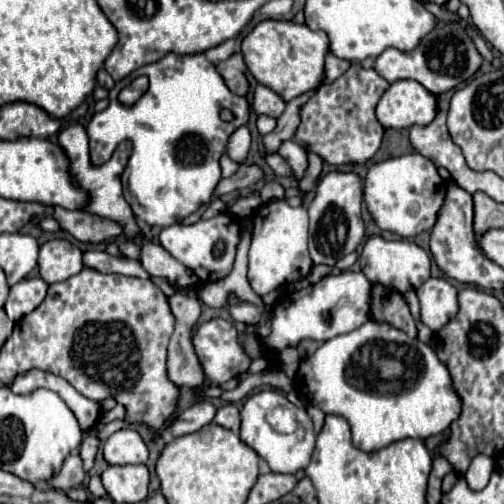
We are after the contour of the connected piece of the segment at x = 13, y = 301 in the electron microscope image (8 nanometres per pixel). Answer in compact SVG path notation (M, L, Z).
M41 277L33 279L23 279L15 283L9 291L9 299L5 305L5 311L11 321L19 321L23 315L31 313L39 303L45 299L47 293L47 283Z

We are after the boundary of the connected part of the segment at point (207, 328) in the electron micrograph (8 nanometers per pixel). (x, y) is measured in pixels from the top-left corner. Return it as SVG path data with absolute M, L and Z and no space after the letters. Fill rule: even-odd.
M211 319L211 321L203 323L193 337L193 345L195 345L197 359L199 359L203 373L205 373L205 381L203 381L205 387L221 385L233 377L239 377L251 365L249 357L243 353L241 345L239 345L239 333L237 333L235 325L225 319Z

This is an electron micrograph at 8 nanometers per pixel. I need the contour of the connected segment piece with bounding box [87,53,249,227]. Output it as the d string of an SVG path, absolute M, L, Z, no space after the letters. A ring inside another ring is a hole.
M201 53L165 55L161 61L145 65L141 73L149 77L149 91L135 105L125 107L117 101L117 93L125 85L121 81L109 91L109 107L93 115L87 125L89 157L93 165L103 165L121 141L131 139L133 153L122 174L124 191L131 192L129 205L135 217L147 225L169 227L211 199L221 179L219 157L225 153L229 135L247 123L249 103L227 89L215 65ZM221 107L231 107L231 121L219 117Z

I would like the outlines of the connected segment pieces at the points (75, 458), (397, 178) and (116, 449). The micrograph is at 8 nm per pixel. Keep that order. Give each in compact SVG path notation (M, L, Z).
M73 451L65 463L63 463L63 469L59 471L59 475L55 475L55 479L49 481L49 485L57 487L57 489L71 489L71 487L79 487L81 481L85 477L85 471L83 471L83 461L79 457L79 451Z
M419 153L385 159L369 167L363 187L363 201L379 229L401 237L415 237L435 225L439 207L445 199L445 181L437 175L437 167Z
M121 429L113 433L103 447L105 461L109 465L129 465L129 463L145 463L149 457L145 441L133 429Z

